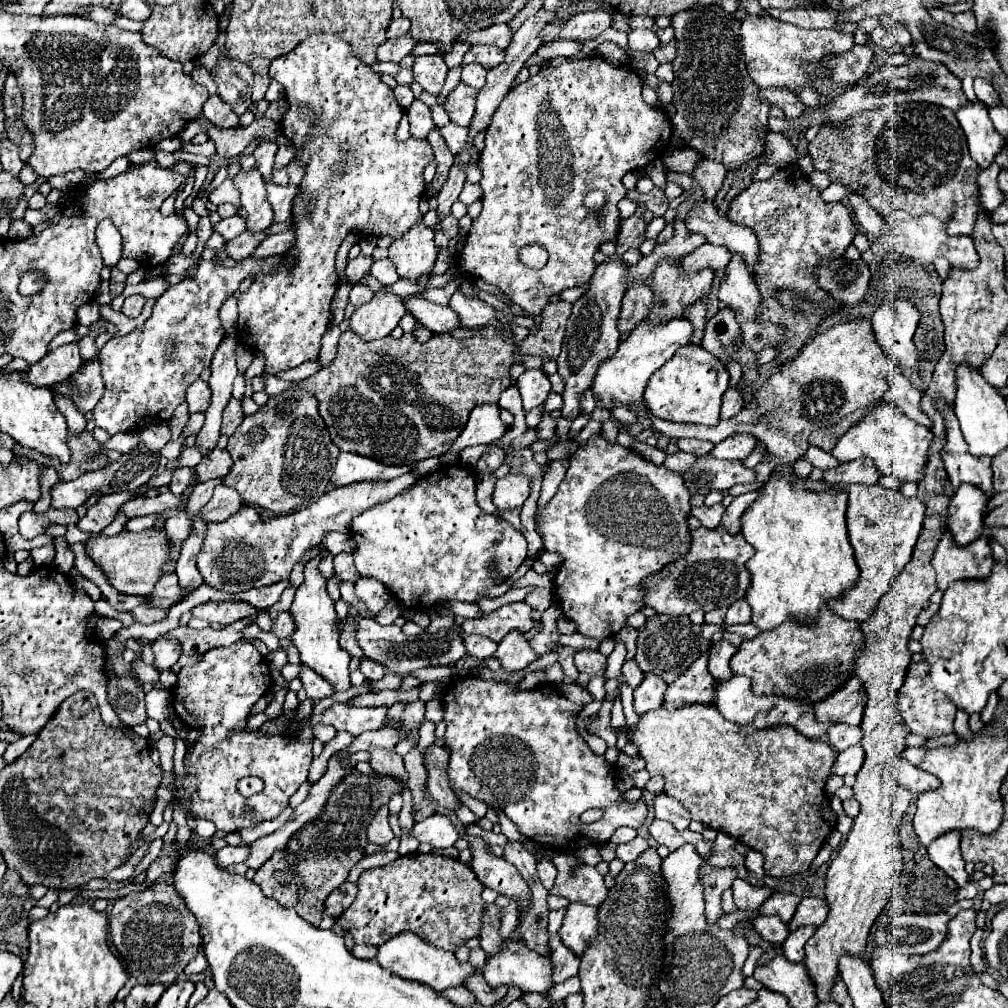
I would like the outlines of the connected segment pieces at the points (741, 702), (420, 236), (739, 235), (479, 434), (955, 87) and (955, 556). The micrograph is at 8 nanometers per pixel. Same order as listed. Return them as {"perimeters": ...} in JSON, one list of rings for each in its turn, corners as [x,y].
{"perimeters":[[[[734,674],[730,680],[716,680],[714,682],[714,704],[720,710],[720,714],[736,724],[752,724],[756,728],[766,728],[766,726],[776,726],[776,724],[790,724],[794,726],[800,734],[806,738],[818,740],[828,732],[828,728],[834,722],[816,722],[814,716],[814,706],[812,702],[806,700],[796,700],[788,696],[754,696],[750,690],[750,678],[748,676],[738,676]]],[[[418,222],[408,234],[394,240],[390,250],[390,258],[396,264],[400,276],[418,280],[422,274],[430,274],[438,248],[434,244],[434,230],[426,224]]],[[[696,202],[696,206],[688,212],[688,230],[706,236],[710,244],[722,244],[732,254],[740,254],[746,262],[746,268],[752,276],[756,276],[754,266],[760,256],[758,238],[748,226],[738,226],[726,216],[720,216],[714,202]]],[[[480,404],[474,406],[466,428],[462,430],[462,434],[456,438],[456,442],[452,444],[450,452],[444,454],[440,460],[442,464],[450,464],[458,460],[458,452],[462,452],[468,446],[476,446],[476,444],[490,444],[498,438],[504,436],[506,432],[506,424],[500,420],[500,406],[498,404]]],[[[912,58],[906,66],[896,68],[900,76],[900,88],[904,88],[906,102],[938,104],[950,110],[958,110],[968,102],[962,92],[962,82],[940,62]]],[[[946,532],[934,552],[932,566],[936,570],[940,590],[946,590],[948,584],[956,580],[984,580],[992,574],[992,548],[984,536],[960,548]]]]}

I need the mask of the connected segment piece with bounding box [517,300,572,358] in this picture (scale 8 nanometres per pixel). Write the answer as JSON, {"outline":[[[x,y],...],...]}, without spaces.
{"outline":[[[558,300],[558,302],[548,302],[541,313],[542,321],[540,330],[532,336],[527,336],[518,346],[517,351],[524,356],[548,356],[556,358],[560,354],[562,338],[564,338],[564,326],[570,316],[572,304]]]}

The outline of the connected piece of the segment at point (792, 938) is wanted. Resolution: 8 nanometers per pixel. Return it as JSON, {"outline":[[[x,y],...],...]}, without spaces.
{"outline":[[[802,926],[788,934],[788,938],[784,942],[784,954],[790,962],[804,960],[804,944],[812,938],[814,932],[816,932],[816,926]]]}

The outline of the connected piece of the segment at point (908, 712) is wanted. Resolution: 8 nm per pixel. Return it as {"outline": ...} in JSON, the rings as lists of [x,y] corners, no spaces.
{"outline":[[[912,662],[900,692],[900,714],[904,718],[904,724],[910,728],[910,732],[922,734],[924,738],[934,738],[940,734],[952,732],[954,716],[956,716],[956,706],[940,692],[932,692],[930,686],[930,674],[928,674],[928,662]]]}

